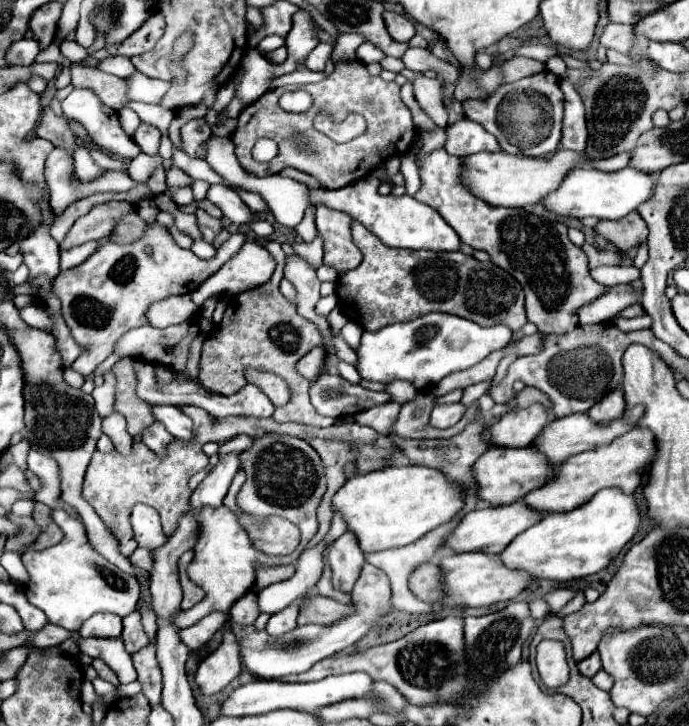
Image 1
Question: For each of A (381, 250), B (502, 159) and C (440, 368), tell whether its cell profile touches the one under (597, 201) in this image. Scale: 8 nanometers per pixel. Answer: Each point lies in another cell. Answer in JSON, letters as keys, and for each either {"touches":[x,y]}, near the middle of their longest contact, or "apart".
{"A":"apart","B":{"touches":[560,182]},"C":"apart"}

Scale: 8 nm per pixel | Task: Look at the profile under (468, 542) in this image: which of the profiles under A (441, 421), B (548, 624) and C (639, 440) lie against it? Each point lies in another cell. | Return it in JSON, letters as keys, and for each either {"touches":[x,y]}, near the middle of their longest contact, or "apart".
{"A":"apart","B":"apart","C":{"touches":[532,508]}}

